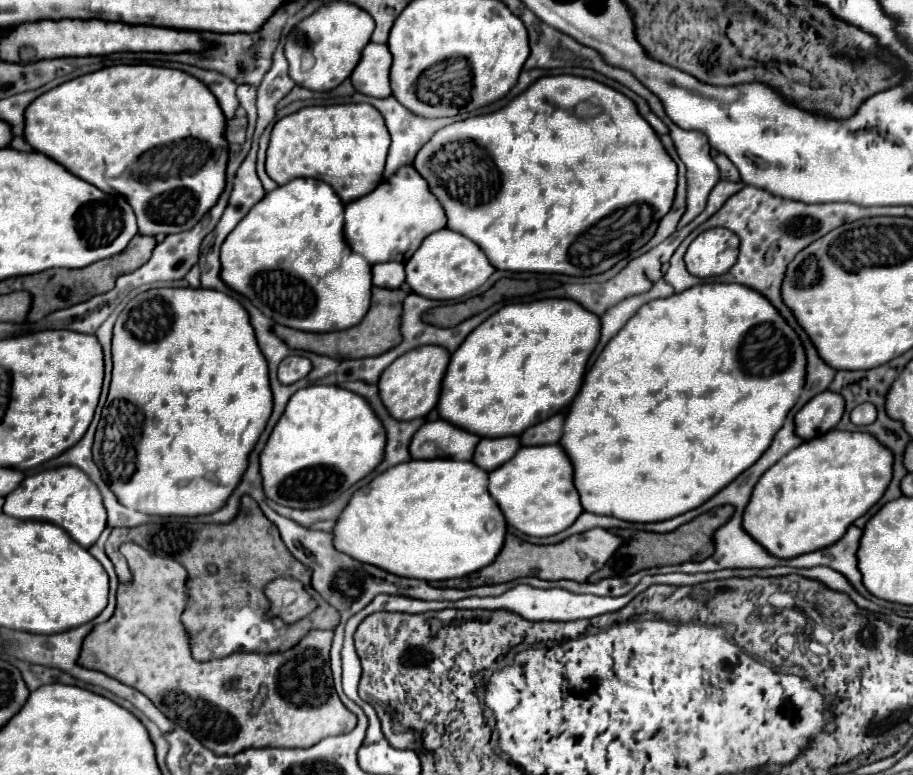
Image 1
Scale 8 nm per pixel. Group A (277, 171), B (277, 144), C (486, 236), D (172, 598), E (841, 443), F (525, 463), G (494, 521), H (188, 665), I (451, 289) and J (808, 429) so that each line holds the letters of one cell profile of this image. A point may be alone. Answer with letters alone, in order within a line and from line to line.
A B
C
D H
E
F
G
I
J

